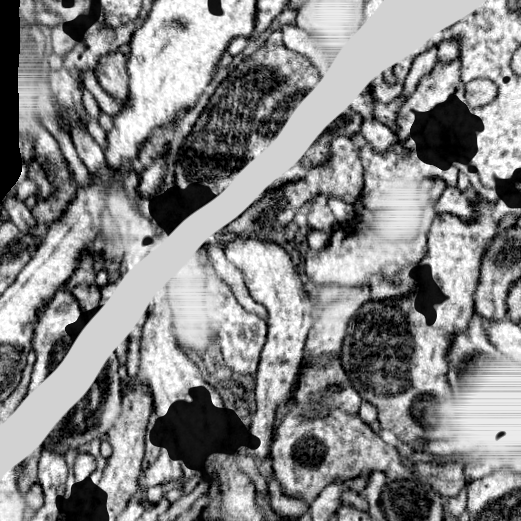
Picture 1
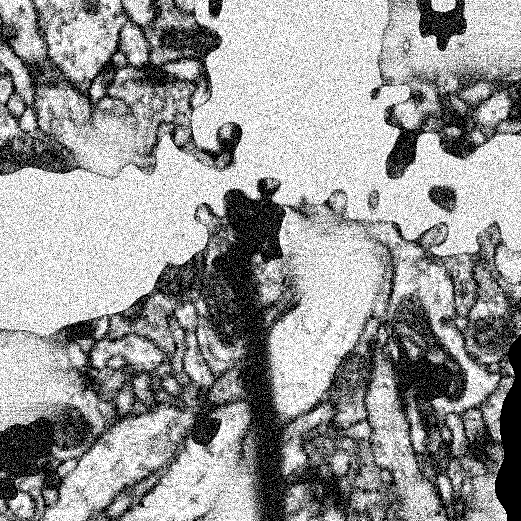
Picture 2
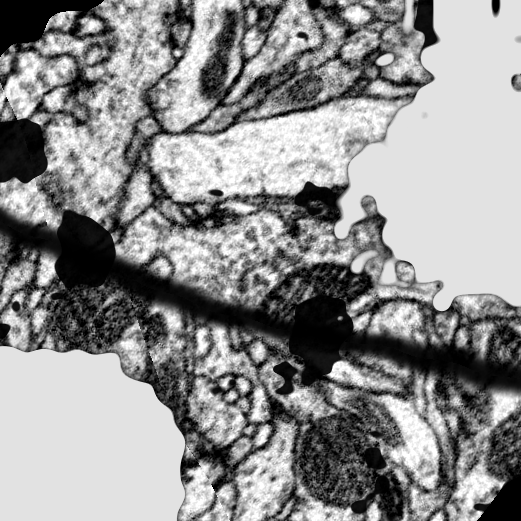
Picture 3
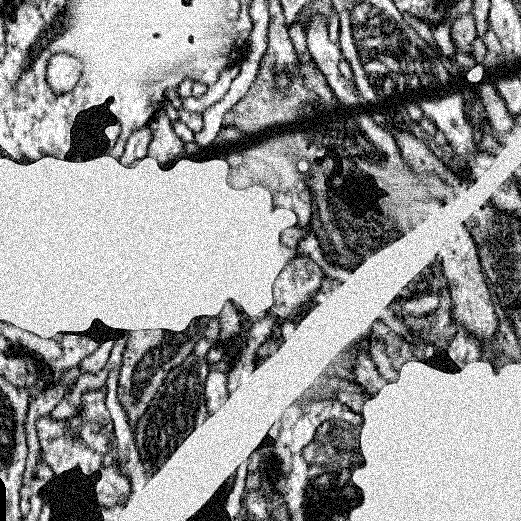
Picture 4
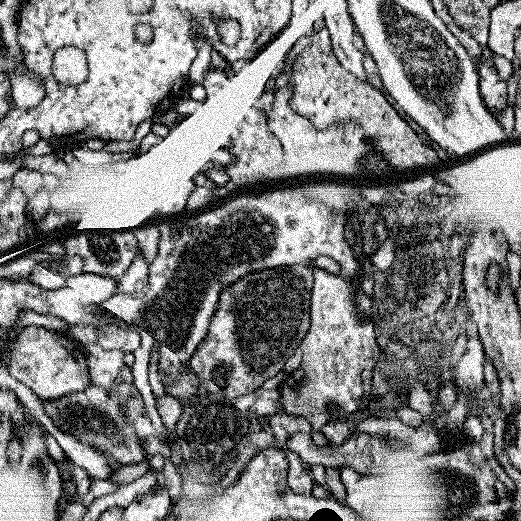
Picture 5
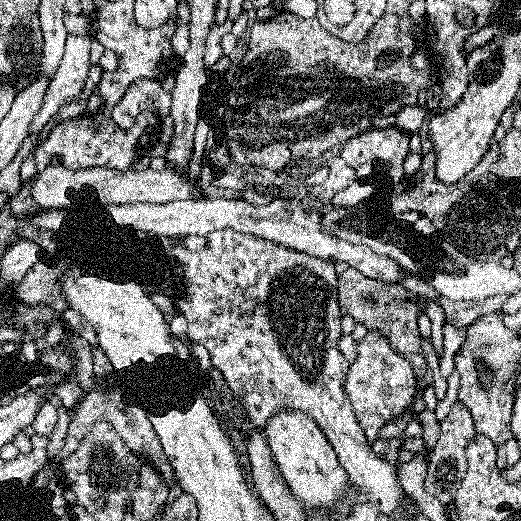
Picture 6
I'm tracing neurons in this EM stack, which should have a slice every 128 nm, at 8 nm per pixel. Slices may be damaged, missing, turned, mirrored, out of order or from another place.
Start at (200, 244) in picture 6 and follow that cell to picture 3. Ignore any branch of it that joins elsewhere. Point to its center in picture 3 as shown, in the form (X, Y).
(158, 268)

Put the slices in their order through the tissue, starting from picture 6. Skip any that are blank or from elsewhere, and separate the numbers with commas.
6, 3, 2, 1, 5, 4

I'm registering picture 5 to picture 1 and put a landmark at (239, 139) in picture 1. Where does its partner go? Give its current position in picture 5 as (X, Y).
(376, 145)

